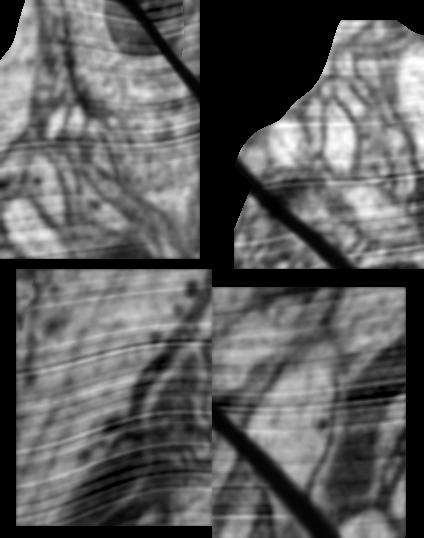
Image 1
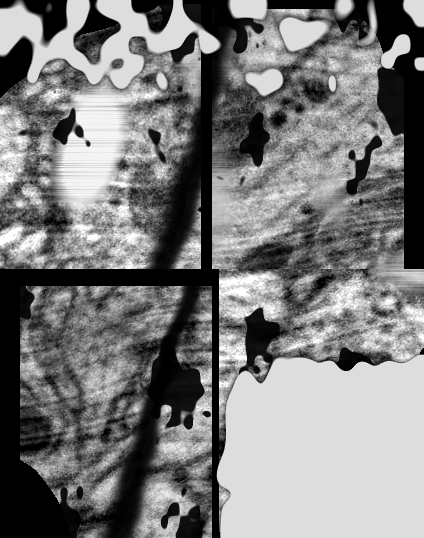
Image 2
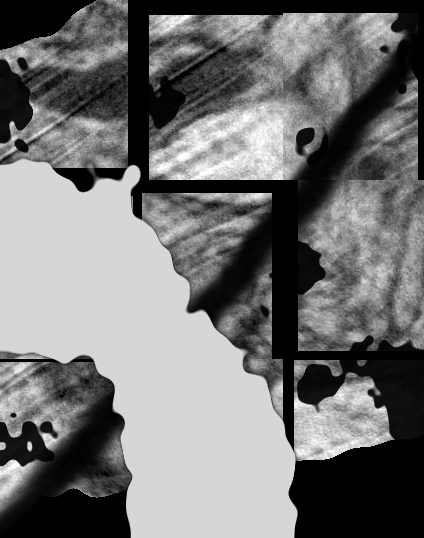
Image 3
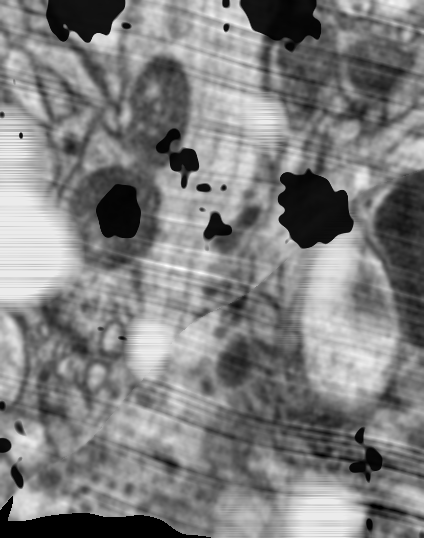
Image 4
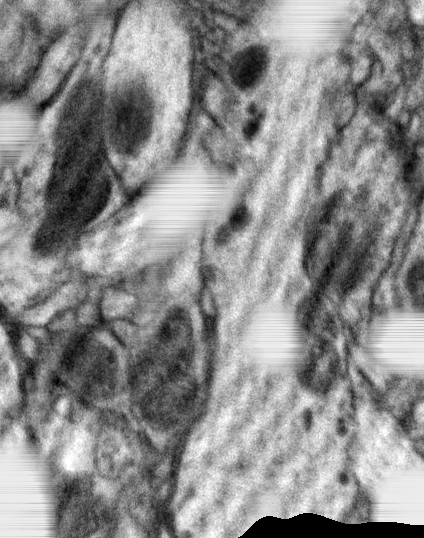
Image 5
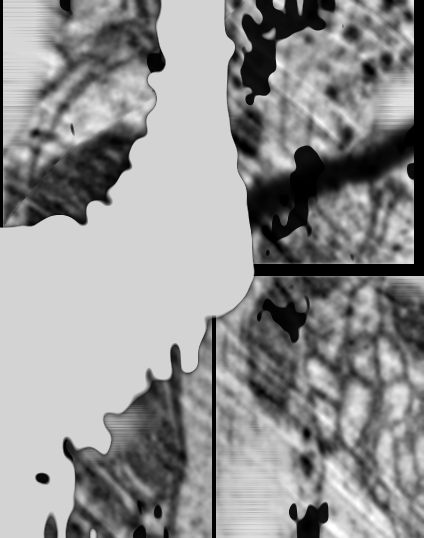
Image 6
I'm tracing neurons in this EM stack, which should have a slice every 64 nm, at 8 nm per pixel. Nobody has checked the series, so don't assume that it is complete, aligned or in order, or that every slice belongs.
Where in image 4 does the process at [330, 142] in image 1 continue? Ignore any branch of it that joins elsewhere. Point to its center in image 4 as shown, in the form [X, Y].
[16, 68]

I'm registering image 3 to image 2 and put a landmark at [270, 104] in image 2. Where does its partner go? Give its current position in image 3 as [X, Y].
[38, 384]

